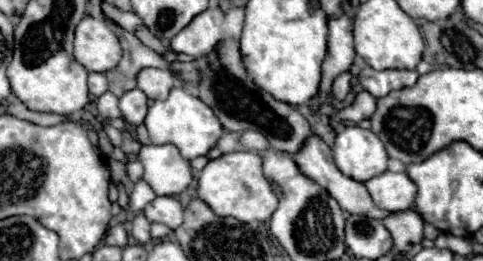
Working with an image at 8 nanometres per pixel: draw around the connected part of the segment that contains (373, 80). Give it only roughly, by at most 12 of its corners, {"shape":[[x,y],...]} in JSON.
{"shape":[[416,70],[360,72],[360,84],[374,98],[392,90],[410,88],[420,74]]}

